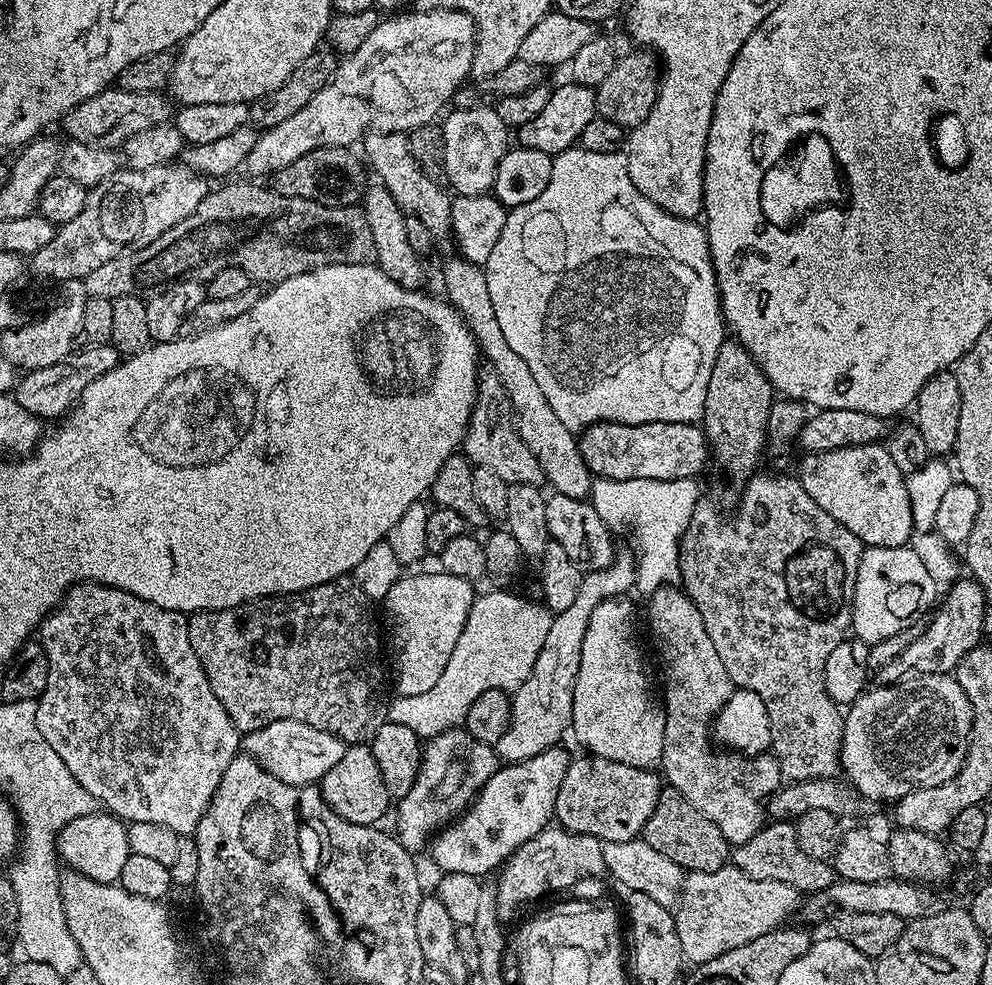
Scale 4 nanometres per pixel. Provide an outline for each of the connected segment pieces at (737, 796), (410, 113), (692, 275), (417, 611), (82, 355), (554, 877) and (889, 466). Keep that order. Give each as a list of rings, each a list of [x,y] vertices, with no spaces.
[[[665,586],[651,593],[649,600],[652,601],[648,604],[648,632],[652,635],[652,644],[656,647],[657,654],[660,655],[661,666],[664,667],[664,696],[662,692],[662,703],[664,705],[664,717],[666,718],[666,734],[664,735],[664,745],[662,746],[662,754],[660,755],[659,762],[659,767],[661,769],[664,768],[664,772],[662,771],[663,779],[666,781],[667,787],[675,790],[684,800],[691,802],[692,807],[701,816],[705,816],[707,820],[712,820],[714,826],[718,826],[718,830],[722,830],[722,834],[728,839],[729,845],[735,846],[741,844],[750,838],[754,838],[754,834],[758,834],[758,830],[765,827],[766,805],[774,793],[782,787],[780,767],[778,766],[776,757],[771,754],[743,755],[731,750],[719,750],[720,752],[715,752],[712,749],[712,744],[714,745],[713,723],[716,719],[717,712],[719,712],[720,708],[723,707],[734,691],[732,680],[726,674],[726,666],[722,666],[722,658],[718,658],[718,650],[714,650],[714,642],[710,642],[710,634],[706,634],[706,626],[702,622],[702,614],[698,614],[698,610],[687,592],[676,586]]]
[[[431,9],[429,12],[419,10],[404,10],[399,14],[392,14],[389,18],[381,19],[378,26],[374,26],[374,30],[370,30],[370,38],[366,38],[366,42],[362,42],[362,46],[358,46],[358,50],[347,53],[337,63],[336,73],[328,79],[327,84],[323,84],[318,91],[310,98],[310,102],[306,102],[304,106],[296,114],[290,118],[286,118],[286,122],[278,122],[278,126],[273,128],[265,128],[257,135],[254,142],[254,150],[250,150],[250,154],[246,154],[242,168],[248,171],[252,178],[271,177],[278,170],[282,170],[286,166],[290,166],[290,162],[298,162],[298,158],[302,158],[302,154],[310,154],[310,150],[318,150],[319,148],[348,148],[352,143],[359,141],[361,137],[369,132],[413,132],[418,126],[423,124],[431,124],[445,111],[446,105],[451,101],[454,93],[459,90],[462,85],[469,79],[472,59],[474,58],[476,48],[476,25],[472,16],[466,12],[450,12],[442,9]]]
[[[573,146],[552,157],[550,182],[546,182],[546,190],[542,190],[542,194],[538,194],[538,198],[534,198],[534,202],[520,204],[509,211],[506,226],[502,226],[502,234],[498,238],[498,242],[494,242],[494,250],[490,250],[490,258],[482,267],[486,278],[486,290],[490,290],[490,302],[494,302],[494,318],[498,318],[498,326],[502,326],[502,334],[506,338],[506,342],[510,344],[510,350],[514,350],[514,354],[518,354],[518,358],[522,358],[522,362],[526,362],[526,366],[530,366],[530,374],[534,374],[534,382],[538,382],[538,386],[542,388],[542,394],[546,394],[546,402],[550,406],[550,410],[554,410],[558,422],[562,422],[570,429],[575,429],[576,424],[587,426],[600,424],[603,420],[611,424],[645,424],[646,422],[691,424],[703,417],[706,386],[710,382],[710,370],[714,370],[714,358],[718,358],[718,350],[723,346],[726,339],[724,315],[720,313],[720,293],[716,291],[716,275],[712,269],[712,259],[708,249],[708,234],[696,220],[683,220],[672,214],[666,214],[666,210],[654,206],[654,202],[650,202],[650,198],[643,196],[630,178],[628,158],[623,151],[611,152],[610,154],[594,154],[585,148]]]
[[[443,570],[435,571],[420,572],[417,576],[401,575],[400,580],[390,586],[390,594],[382,601],[382,607],[388,611],[388,620],[392,623],[392,660],[396,663],[395,691],[401,696],[426,694],[426,690],[430,690],[430,686],[442,678],[442,670],[446,670],[446,662],[450,662],[450,654],[454,654],[454,646],[458,646],[458,638],[462,638],[462,630],[472,613],[473,581],[452,576]]]
[[[111,343],[88,344],[83,347],[77,347],[62,362],[54,362],[54,366],[42,366],[33,372],[24,372],[14,385],[18,406],[41,418],[63,417],[79,400],[82,390],[86,390],[86,386],[94,382],[94,378],[109,372],[122,359],[121,353],[117,352]]]
[[[559,826],[541,830],[530,842],[526,842],[505,860],[499,869],[500,881],[495,881],[495,893],[499,911],[512,912],[519,904],[528,904],[547,892],[560,892],[587,876],[604,876],[606,869],[602,858],[603,843],[593,836],[568,832]]]
[[[883,443],[813,452],[803,458],[798,479],[806,494],[864,545],[900,550],[914,536],[906,476],[894,466],[894,458]]]

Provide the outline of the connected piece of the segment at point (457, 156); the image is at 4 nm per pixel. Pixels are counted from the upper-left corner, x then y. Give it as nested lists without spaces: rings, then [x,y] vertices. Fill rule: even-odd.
[[[492,106],[457,108],[449,111],[443,120],[442,172],[448,175],[448,180],[452,183],[451,191],[456,196],[482,196],[491,193],[492,183],[498,174],[498,162],[502,162],[510,147],[508,125],[502,122],[502,118],[498,118],[496,109]]]

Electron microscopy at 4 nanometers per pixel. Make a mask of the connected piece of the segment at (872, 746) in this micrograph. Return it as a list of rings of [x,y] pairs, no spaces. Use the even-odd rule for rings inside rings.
[[[943,672],[916,674],[903,682],[880,686],[877,692],[865,690],[851,704],[852,709],[847,709],[844,717],[840,766],[843,775],[848,775],[847,783],[865,800],[895,802],[916,788],[942,786],[950,782],[950,778],[954,778],[964,765],[972,734],[972,713],[963,690],[951,675]]]

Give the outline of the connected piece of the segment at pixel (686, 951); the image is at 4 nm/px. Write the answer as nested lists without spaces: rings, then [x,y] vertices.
[[[734,866],[713,872],[688,872],[674,908],[681,957],[692,966],[705,964],[718,954],[777,931],[795,910],[796,899],[796,889],[786,886],[786,882],[750,878],[750,874],[742,874]]]

